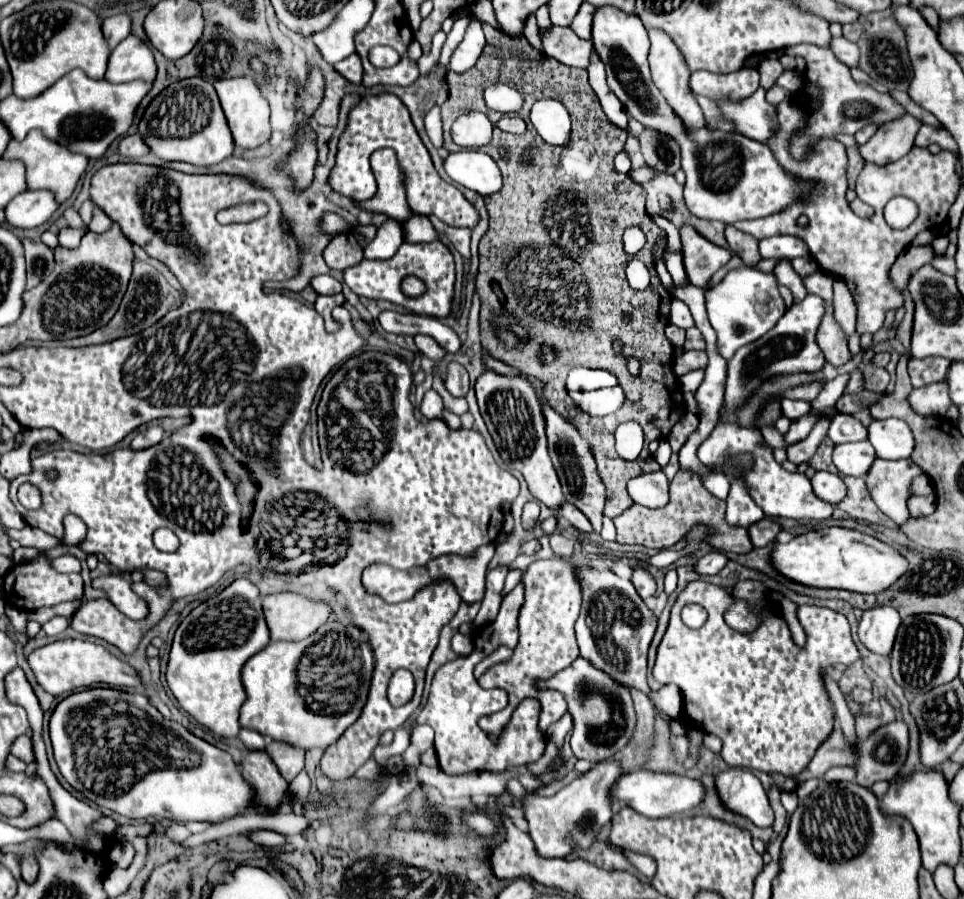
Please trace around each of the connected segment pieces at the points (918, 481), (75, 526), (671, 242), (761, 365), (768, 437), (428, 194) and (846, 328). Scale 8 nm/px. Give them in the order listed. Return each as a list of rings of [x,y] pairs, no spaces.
[[[920,474],[912,480],[910,484],[910,494],[912,496],[932,496],[934,494],[934,488],[932,488],[932,482],[928,480],[926,474]]]
[[[66,516],[64,528],[66,528],[66,532],[64,532],[64,537],[61,539],[62,544],[78,547],[78,544],[85,538],[86,525],[82,524],[76,516]]]
[[[654,215],[652,216],[652,219],[654,222],[660,226],[660,228],[663,228],[663,230],[667,234],[667,244],[664,249],[664,252],[671,251],[671,252],[679,252],[682,249],[679,231],[678,229],[666,218]]]
[[[808,294],[800,304],[794,304],[772,328],[772,332],[764,334],[760,340],[740,348],[732,360],[728,360],[728,380],[724,400],[728,406],[738,406],[742,398],[750,396],[752,390],[760,386],[760,382],[774,374],[792,374],[792,372],[818,372],[824,366],[824,354],[816,342],[816,332],[820,328],[822,316],[826,312],[826,302]]]
[[[774,425],[765,426],[760,429],[766,443],[771,448],[786,448],[787,445],[784,441],[784,436],[776,429]]]
[[[382,92],[376,96],[364,96],[348,114],[348,124],[338,140],[338,152],[336,152],[336,166],[332,168],[329,184],[340,194],[355,200],[368,200],[375,195],[377,183],[370,170],[370,154],[378,148],[392,148],[396,152],[400,170],[404,174],[404,186],[406,186],[406,198],[410,208],[416,214],[434,214],[442,222],[454,228],[474,228],[480,220],[480,214],[476,208],[454,188],[452,184],[444,182],[438,172],[434,170],[432,158],[422,144],[408,108],[404,102],[390,94]]]
[[[834,280],[834,320],[840,324],[846,338],[850,338],[854,334],[854,330],[856,330],[854,328],[854,324],[856,324],[854,300],[852,300],[848,288],[840,280]]]

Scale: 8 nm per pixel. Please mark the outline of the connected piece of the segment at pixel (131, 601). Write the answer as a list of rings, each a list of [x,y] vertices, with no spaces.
[[[110,572],[106,576],[100,576],[100,578],[94,578],[92,582],[94,588],[100,588],[108,594],[108,598],[112,600],[112,604],[122,612],[126,614],[128,618],[132,620],[142,620],[146,614],[148,614],[148,606],[142,598],[138,598],[132,588],[130,588],[130,582],[124,574],[120,572]]]

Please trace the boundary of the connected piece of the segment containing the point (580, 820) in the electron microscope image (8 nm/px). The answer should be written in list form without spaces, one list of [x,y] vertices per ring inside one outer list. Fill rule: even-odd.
[[[604,760],[604,764],[596,764],[588,774],[578,776],[572,784],[568,784],[568,790],[560,790],[552,798],[536,796],[534,792],[526,792],[518,780],[508,782],[508,792],[518,796],[524,814],[528,820],[528,834],[536,846],[538,856],[542,858],[566,858],[566,854],[574,848],[574,844],[586,844],[588,832],[594,826],[594,822],[608,822],[612,818],[612,788],[616,778],[622,774],[622,768],[610,760]]]

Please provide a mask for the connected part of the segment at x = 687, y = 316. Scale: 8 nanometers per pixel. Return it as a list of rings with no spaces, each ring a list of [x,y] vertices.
[[[678,298],[672,300],[670,322],[676,324],[676,326],[682,326],[682,328],[690,328],[690,326],[694,326],[694,320],[692,320],[692,314],[690,314],[688,306],[686,306],[682,300],[678,300]]]

